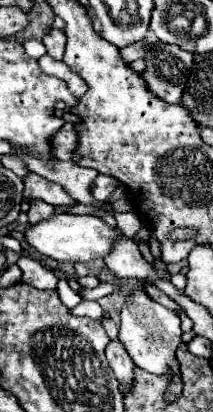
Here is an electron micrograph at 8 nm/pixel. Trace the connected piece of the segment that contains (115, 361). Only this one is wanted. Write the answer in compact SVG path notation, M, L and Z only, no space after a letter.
M112 341L106 347L106 357L120 383L120 393L128 395L132 391L132 381L134 381L134 363L128 357L124 345L120 345L120 341Z

